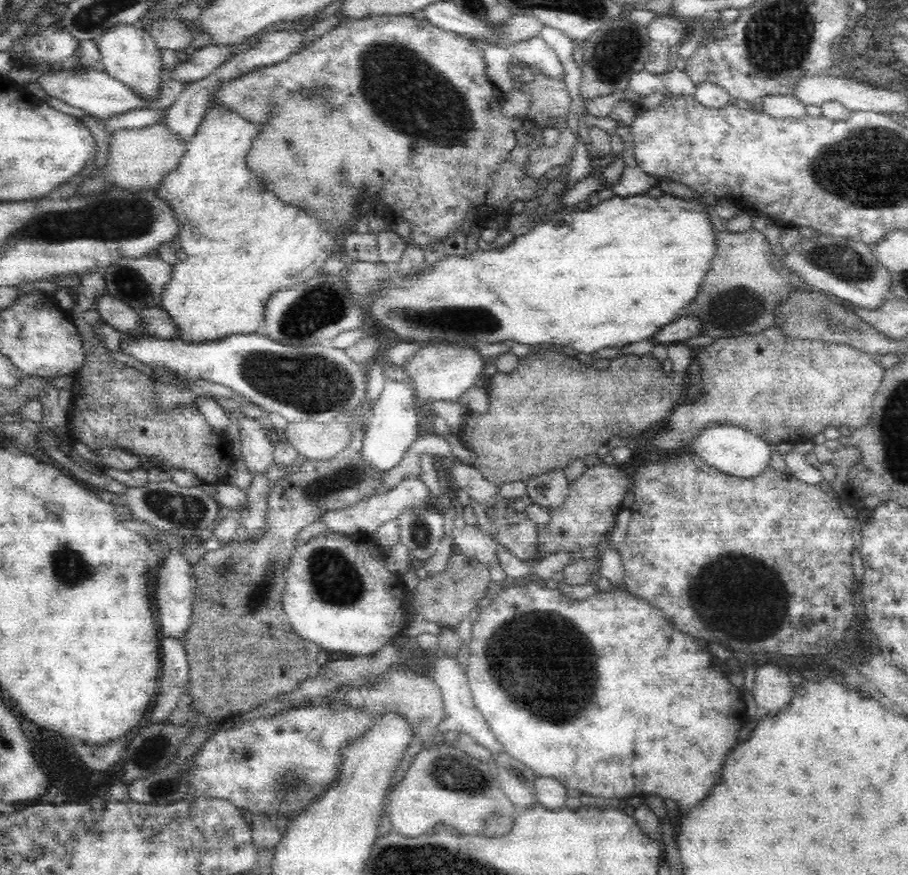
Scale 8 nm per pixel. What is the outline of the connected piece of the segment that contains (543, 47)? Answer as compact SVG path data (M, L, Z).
M542 37L527 40L518 46L516 55L522 59L522 63L536 65L536 73L543 77L548 77L566 82L568 80L568 68L566 63L560 59L558 53L554 51Z

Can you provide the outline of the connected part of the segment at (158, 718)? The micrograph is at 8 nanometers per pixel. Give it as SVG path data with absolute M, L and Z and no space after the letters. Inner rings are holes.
M163 636L161 643L161 667L159 688L154 708L145 718L148 725L166 723L172 710L176 710L182 694L190 690L190 659L179 640ZM164 638L164 640L162 640Z

